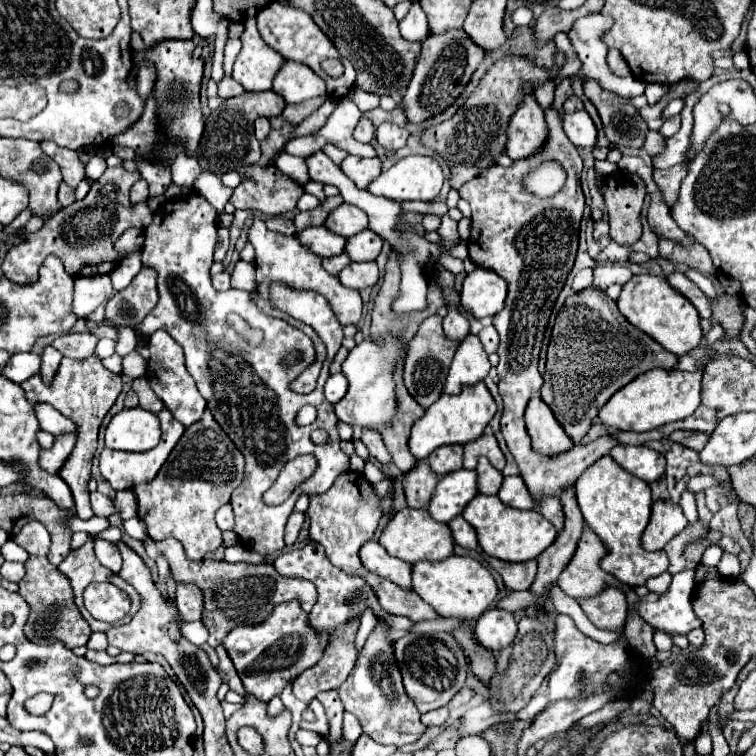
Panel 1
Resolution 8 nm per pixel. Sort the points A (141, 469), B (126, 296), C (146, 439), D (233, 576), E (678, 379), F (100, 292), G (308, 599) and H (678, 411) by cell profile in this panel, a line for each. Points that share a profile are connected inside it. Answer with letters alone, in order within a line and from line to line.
A
B
C
D G
E H
F

